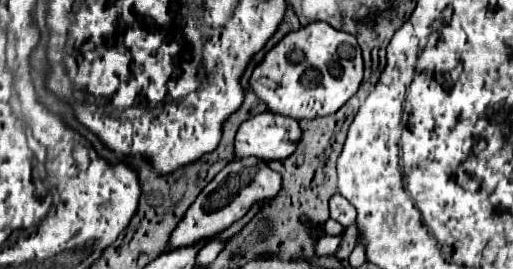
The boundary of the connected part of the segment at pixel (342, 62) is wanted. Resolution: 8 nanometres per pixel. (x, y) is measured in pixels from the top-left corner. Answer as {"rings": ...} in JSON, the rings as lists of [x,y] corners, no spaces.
{"rings":[[[311,22],[301,30],[287,34],[253,70],[249,82],[253,92],[267,102],[271,112],[303,120],[337,112],[355,96],[361,80],[363,58],[357,38],[331,28],[327,22]]]}

